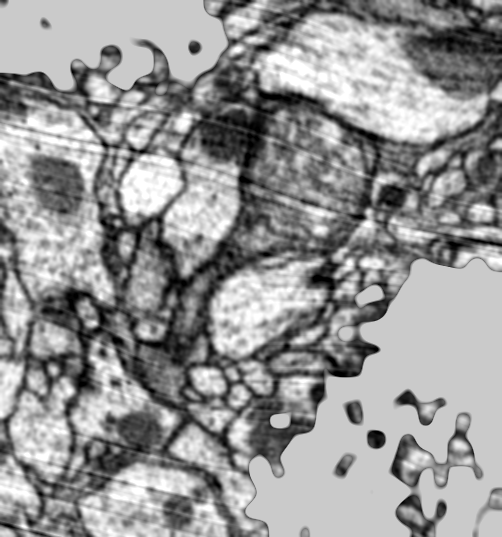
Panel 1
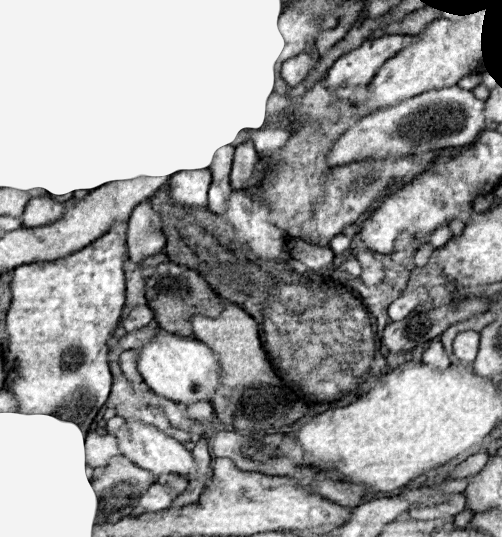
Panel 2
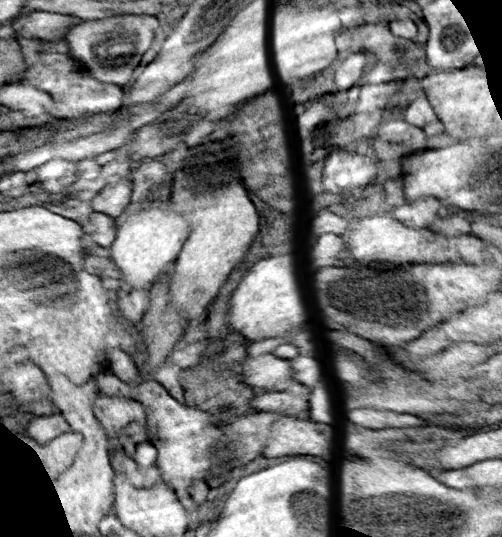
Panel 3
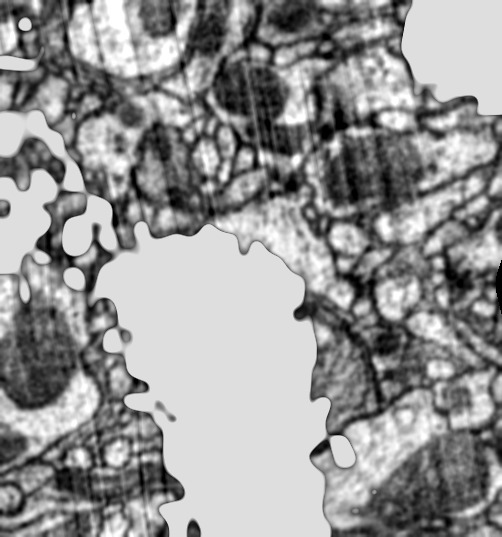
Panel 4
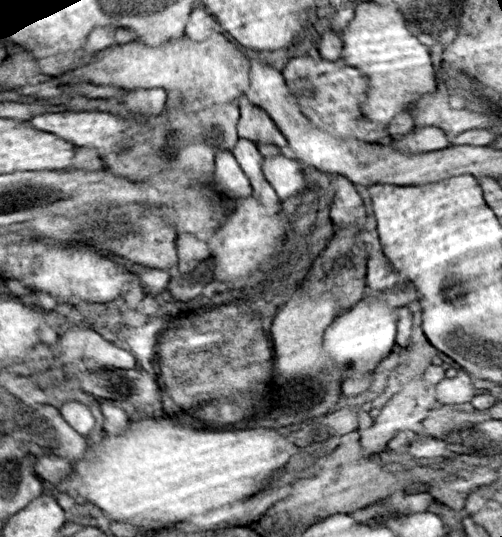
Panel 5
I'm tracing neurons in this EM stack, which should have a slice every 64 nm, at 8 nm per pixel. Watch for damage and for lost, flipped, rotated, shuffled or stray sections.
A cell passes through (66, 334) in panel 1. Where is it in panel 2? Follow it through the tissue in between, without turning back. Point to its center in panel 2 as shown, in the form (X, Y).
(38, 213)

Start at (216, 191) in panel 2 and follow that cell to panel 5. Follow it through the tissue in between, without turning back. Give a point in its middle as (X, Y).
(265, 191)

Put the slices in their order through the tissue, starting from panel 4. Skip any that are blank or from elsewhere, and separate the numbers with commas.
4, 3, 1, 5, 2

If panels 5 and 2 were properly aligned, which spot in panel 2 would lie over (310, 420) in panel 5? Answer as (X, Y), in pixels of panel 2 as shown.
(252, 429)

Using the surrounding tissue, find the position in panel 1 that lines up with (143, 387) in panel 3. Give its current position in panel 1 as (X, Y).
(96, 333)

